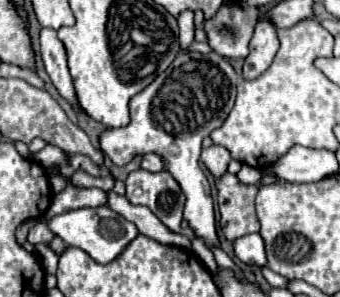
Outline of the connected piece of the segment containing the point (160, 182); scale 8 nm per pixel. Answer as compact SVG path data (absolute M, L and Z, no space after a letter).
M135 170L125 180L127 200L131 204L147 206L169 230L181 230L185 196L177 180L167 172Z

